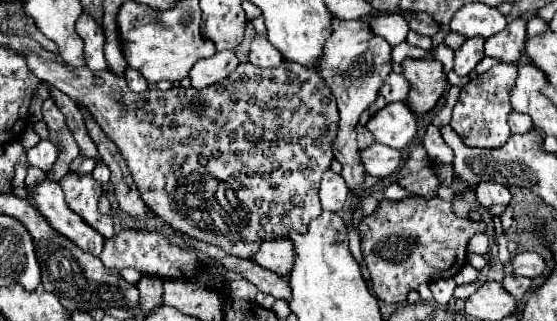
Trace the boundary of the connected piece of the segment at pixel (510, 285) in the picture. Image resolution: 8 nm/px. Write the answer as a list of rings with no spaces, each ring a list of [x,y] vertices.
[[[508,274],[504,276],[502,280],[502,286],[516,298],[516,302],[520,302],[524,298],[524,294],[530,290],[532,286],[532,280],[530,278],[522,278],[522,276],[514,276],[514,274]]]

